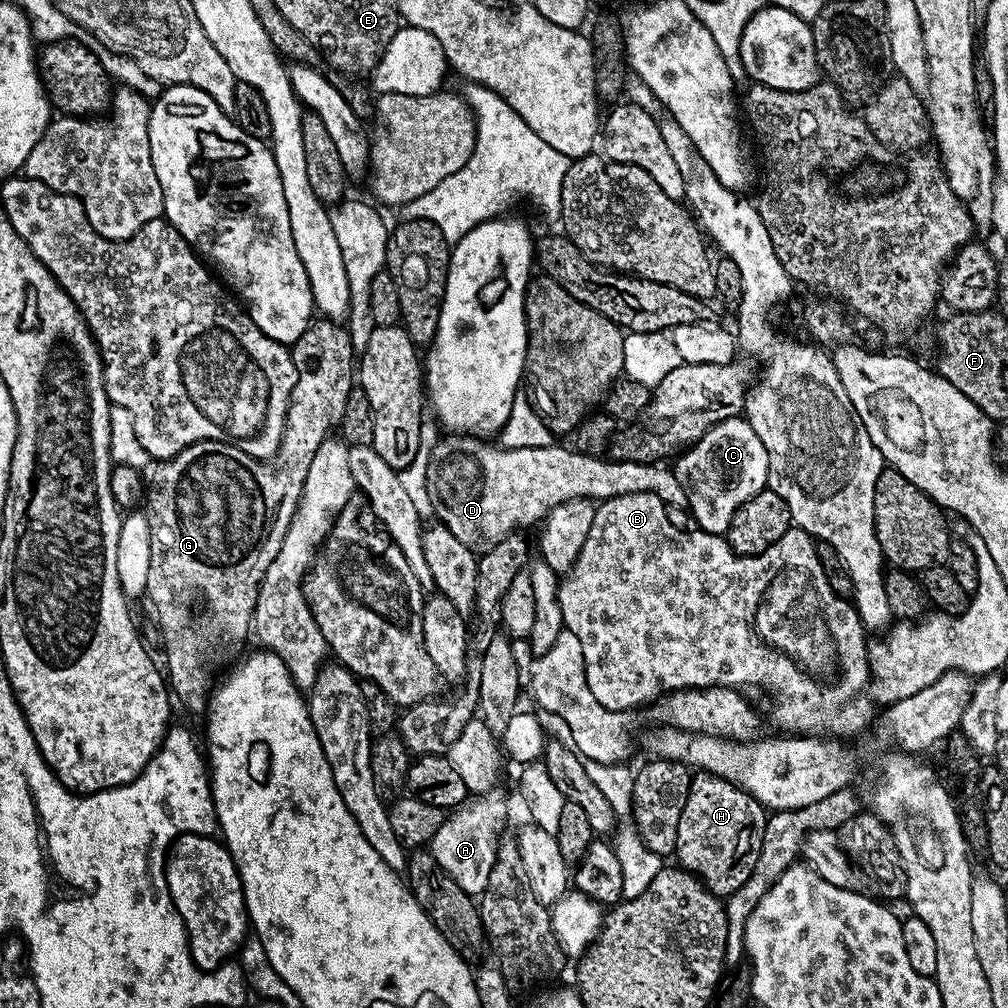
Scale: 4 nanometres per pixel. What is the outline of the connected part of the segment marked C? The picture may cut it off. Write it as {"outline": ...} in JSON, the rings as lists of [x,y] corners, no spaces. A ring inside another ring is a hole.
{"outline":[[[747,419],[718,422],[679,455],[680,461],[674,464],[674,471],[678,482],[685,488],[686,508],[699,531],[727,533],[730,518],[734,518],[738,506],[768,488],[766,446],[762,446]]]}

